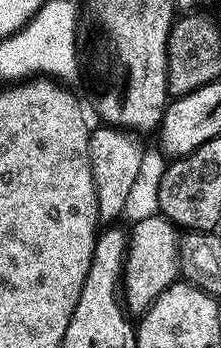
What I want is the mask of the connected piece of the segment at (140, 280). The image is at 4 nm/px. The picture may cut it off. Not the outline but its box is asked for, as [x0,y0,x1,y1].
[122,216,180,315]

